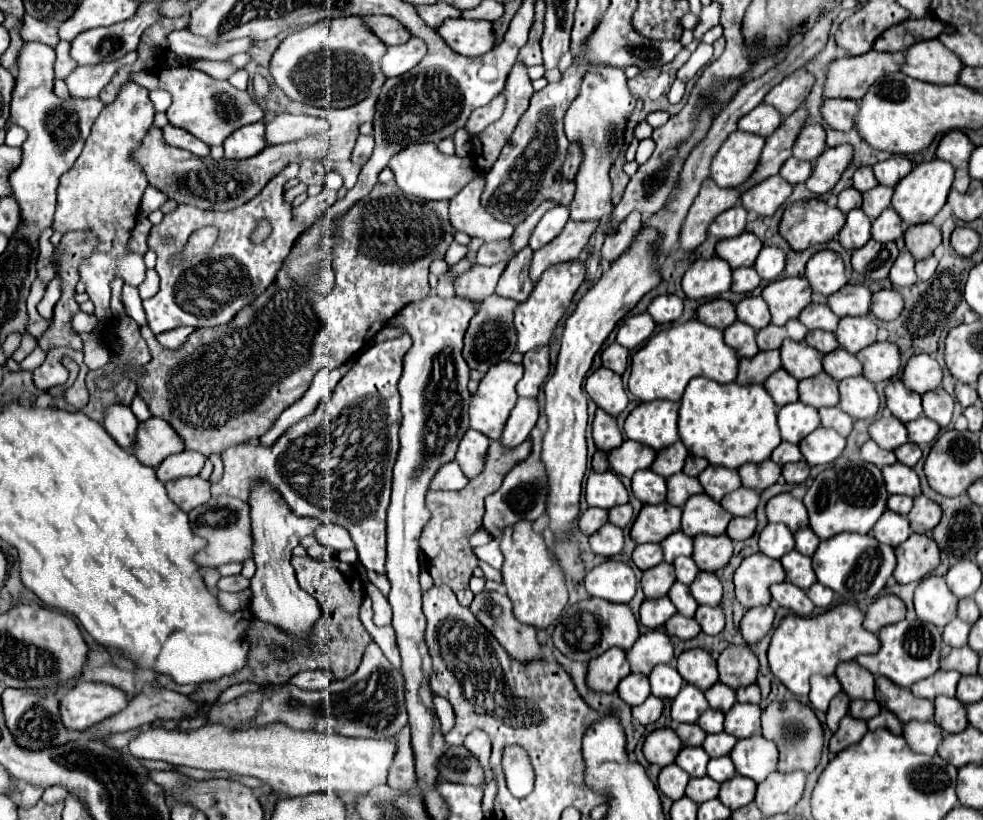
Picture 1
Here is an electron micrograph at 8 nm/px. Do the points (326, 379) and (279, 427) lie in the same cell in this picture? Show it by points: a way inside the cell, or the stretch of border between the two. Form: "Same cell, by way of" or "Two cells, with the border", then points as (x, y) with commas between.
Same cell, by way of (306, 405)

